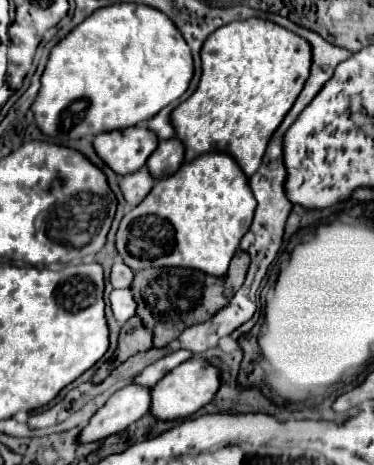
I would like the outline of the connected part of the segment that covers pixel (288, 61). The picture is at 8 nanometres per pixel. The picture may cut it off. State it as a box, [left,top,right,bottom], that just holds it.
[170,20,310,178]

